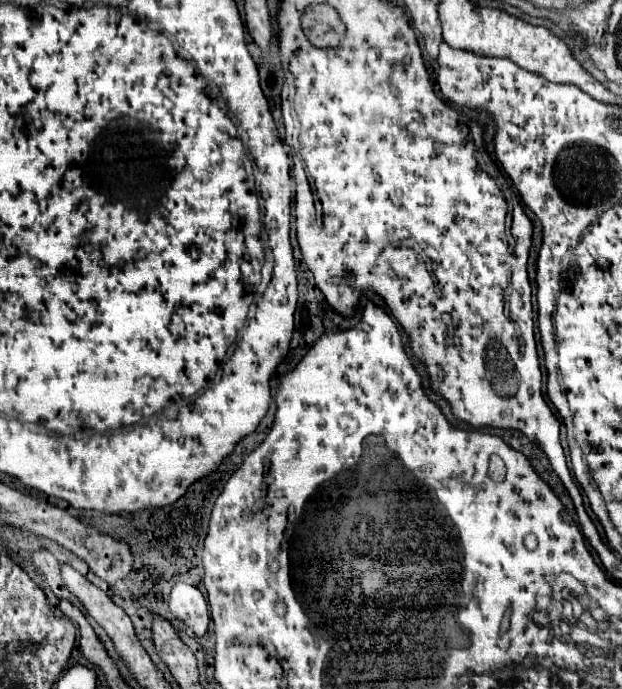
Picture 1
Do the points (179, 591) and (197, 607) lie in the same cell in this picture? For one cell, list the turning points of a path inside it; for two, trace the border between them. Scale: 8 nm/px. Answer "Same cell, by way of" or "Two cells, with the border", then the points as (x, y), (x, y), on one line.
Same cell, by way of (187, 603)

